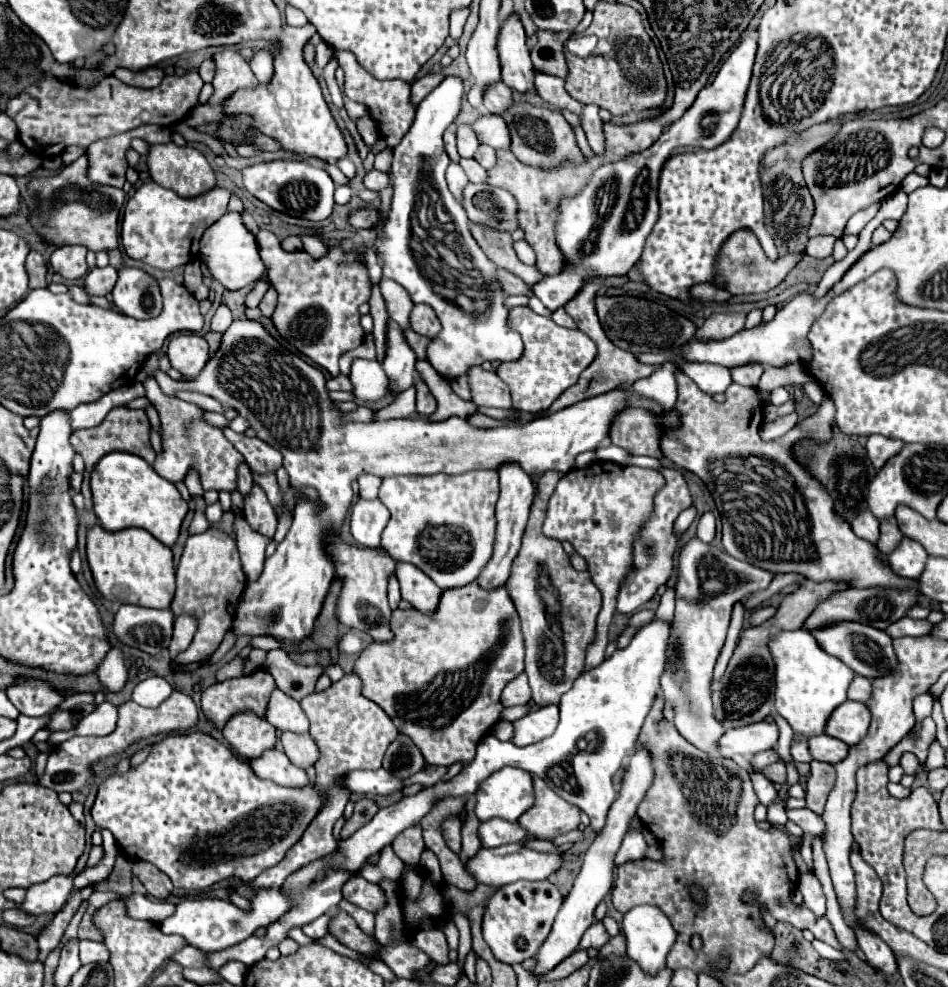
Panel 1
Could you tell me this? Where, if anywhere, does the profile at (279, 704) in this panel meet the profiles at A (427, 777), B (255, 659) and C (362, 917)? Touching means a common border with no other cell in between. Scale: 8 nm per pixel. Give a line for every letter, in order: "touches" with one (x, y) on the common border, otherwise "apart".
A: apart
B: apart
C: apart

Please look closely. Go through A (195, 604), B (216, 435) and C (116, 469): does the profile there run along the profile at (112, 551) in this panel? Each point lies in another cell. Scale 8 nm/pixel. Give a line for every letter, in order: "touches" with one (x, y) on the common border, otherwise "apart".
A: touches (175, 587)
B: apart
C: touches (139, 528)

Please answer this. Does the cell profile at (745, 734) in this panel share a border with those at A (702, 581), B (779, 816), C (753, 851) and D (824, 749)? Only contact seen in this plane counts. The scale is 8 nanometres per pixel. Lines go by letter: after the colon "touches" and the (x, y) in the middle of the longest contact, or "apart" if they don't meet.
A: touches (717, 740)
B: apart
C: touches (721, 755)
D: apart

